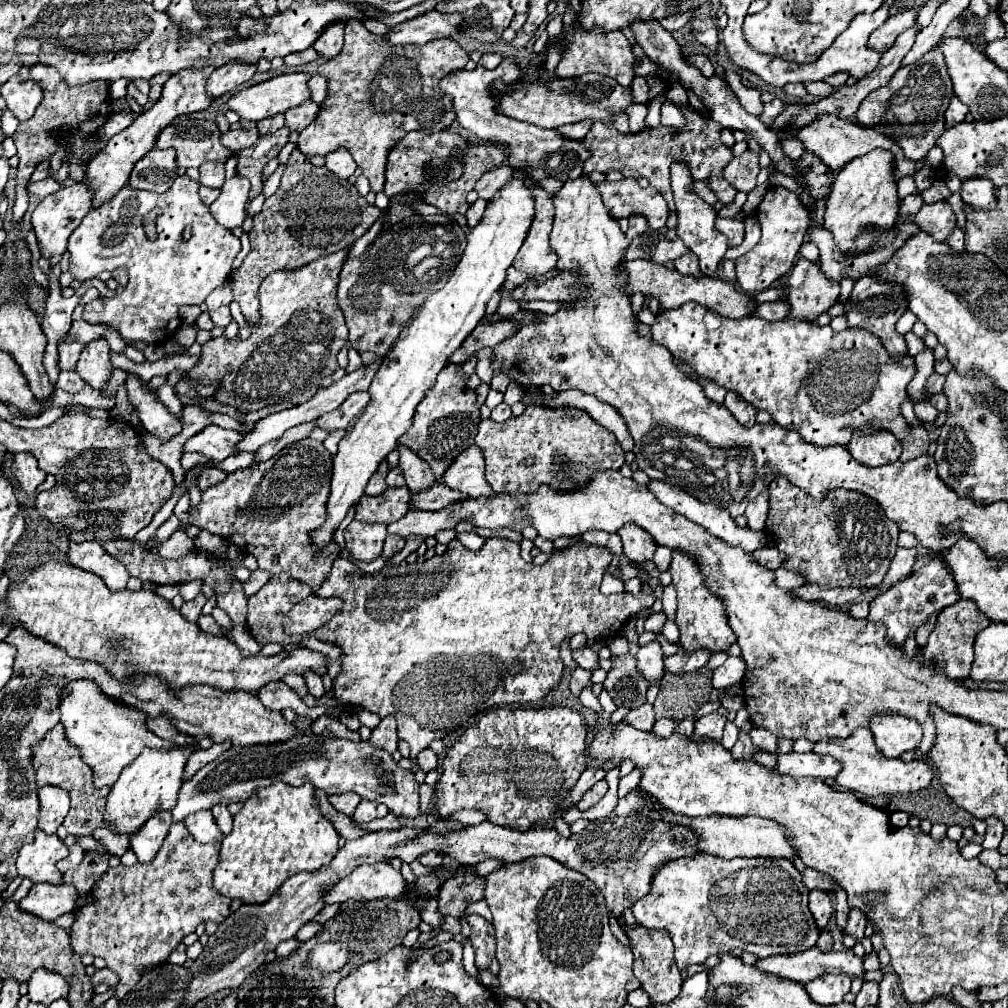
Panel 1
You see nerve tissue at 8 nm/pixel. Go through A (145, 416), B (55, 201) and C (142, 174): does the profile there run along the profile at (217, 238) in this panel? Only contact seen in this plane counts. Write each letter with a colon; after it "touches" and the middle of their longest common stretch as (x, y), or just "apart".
A: apart
B: touches (75, 228)
C: touches (153, 191)

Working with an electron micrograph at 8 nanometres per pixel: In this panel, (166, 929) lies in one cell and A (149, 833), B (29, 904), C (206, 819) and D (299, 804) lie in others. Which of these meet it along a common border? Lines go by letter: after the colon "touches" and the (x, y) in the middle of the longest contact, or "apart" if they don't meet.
A: touches (159, 849)
B: touches (87, 904)
C: touches (194, 838)
D: touches (212, 874)

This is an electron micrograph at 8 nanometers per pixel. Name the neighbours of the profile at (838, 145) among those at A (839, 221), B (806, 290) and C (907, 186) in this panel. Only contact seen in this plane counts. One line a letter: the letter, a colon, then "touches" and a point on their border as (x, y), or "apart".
A: touches (869, 152)
B: apart
C: touches (905, 176)

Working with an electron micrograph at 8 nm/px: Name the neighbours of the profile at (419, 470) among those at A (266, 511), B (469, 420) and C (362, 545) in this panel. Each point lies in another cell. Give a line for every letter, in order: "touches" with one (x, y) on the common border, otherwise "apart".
A: apart
B: touches (421, 458)
C: apart

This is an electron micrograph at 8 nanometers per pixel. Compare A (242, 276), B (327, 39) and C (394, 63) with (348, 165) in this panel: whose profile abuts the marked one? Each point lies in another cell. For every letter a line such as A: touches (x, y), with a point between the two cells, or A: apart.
A: touches (335, 174)
B: apart
C: touches (348, 151)

